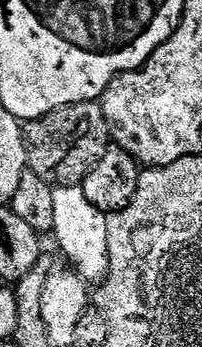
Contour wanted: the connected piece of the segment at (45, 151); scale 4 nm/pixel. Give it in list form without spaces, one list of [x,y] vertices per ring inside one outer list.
[[[98,101],[66,106],[26,123],[23,138],[27,141],[28,167],[55,186],[80,185],[113,142],[110,121]]]

